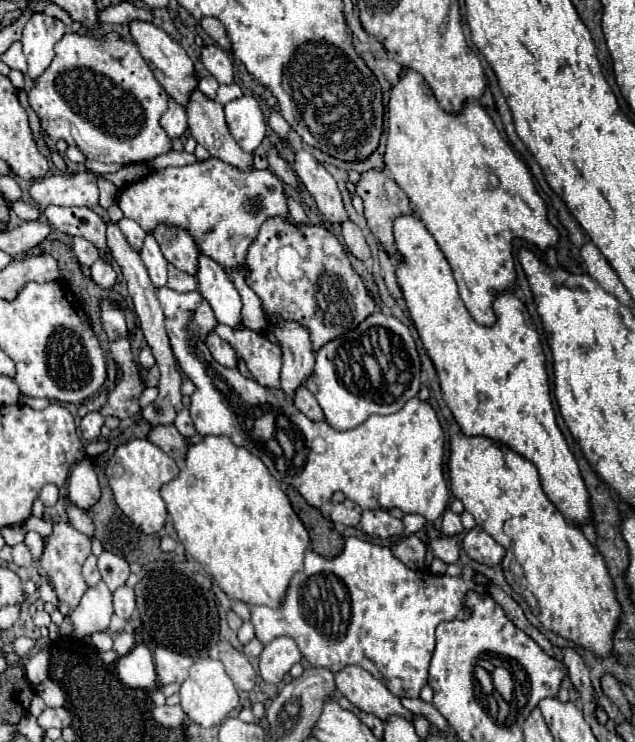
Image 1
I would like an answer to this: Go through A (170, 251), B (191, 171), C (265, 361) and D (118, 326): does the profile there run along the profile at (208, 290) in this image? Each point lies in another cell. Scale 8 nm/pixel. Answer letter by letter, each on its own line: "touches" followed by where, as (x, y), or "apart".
A: touches (197, 264)
B: touches (215, 261)
C: touches (227, 325)
D: apart

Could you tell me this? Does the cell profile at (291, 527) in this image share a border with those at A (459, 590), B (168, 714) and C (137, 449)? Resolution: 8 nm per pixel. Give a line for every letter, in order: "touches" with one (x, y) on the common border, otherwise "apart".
A: touches (287, 588)
B: apart
C: touches (162, 497)

